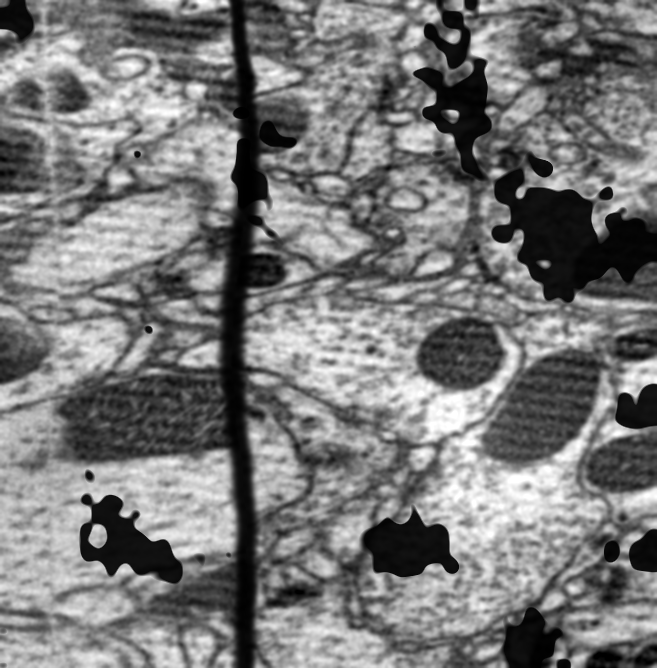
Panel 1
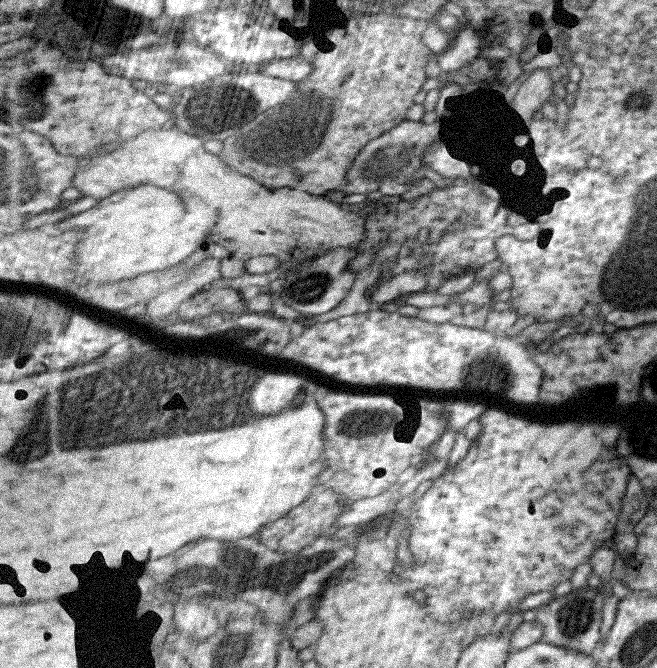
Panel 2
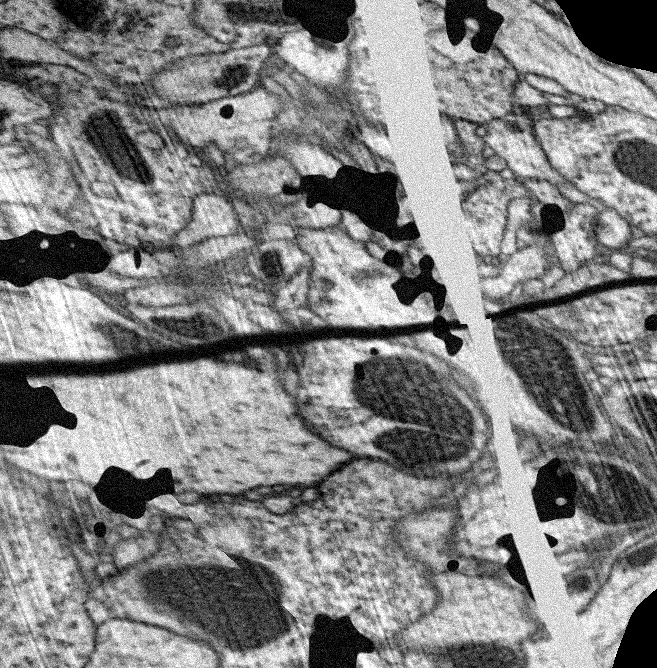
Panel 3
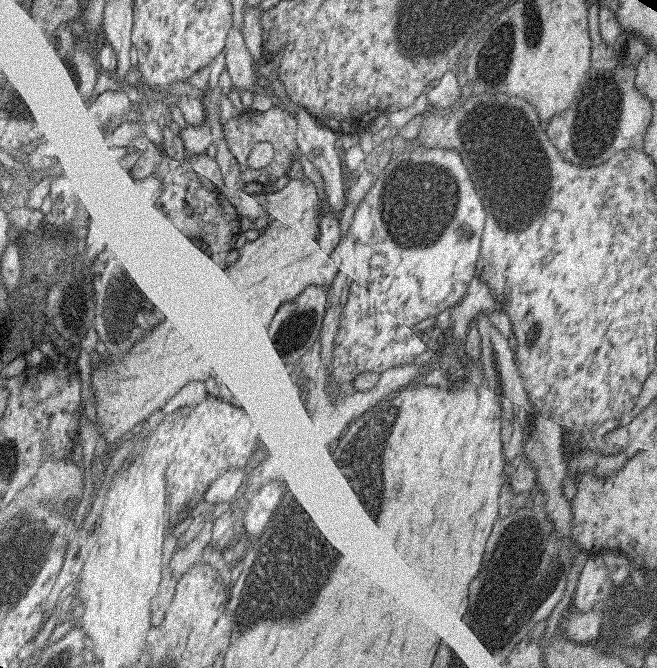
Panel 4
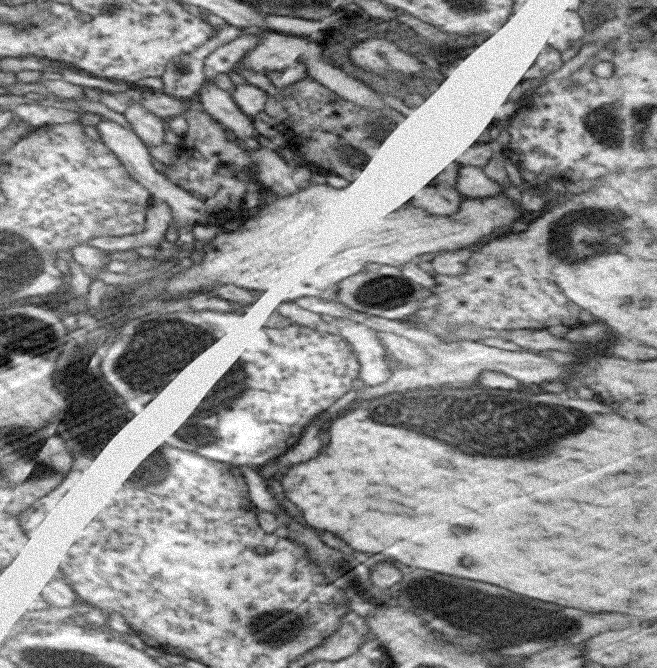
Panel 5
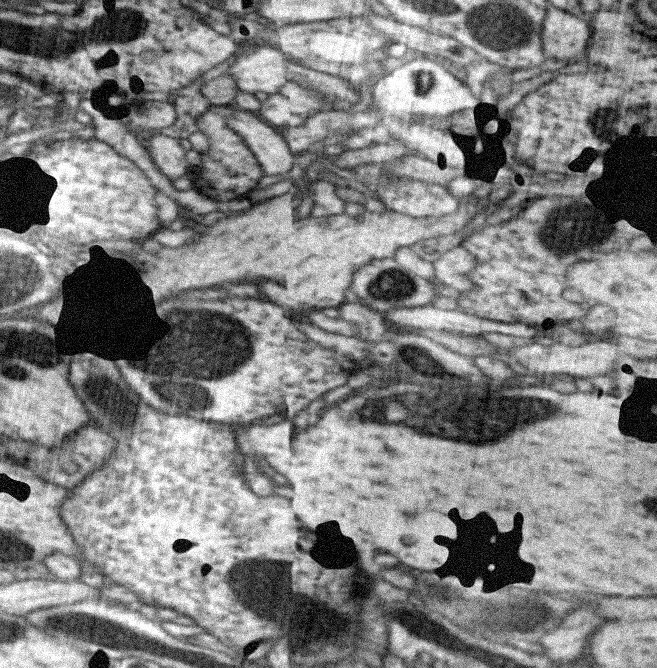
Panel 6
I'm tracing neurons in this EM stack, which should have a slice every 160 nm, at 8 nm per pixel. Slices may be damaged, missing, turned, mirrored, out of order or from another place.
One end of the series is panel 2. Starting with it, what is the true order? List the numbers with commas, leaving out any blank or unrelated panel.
2, 1, 4, 5, 6, 3

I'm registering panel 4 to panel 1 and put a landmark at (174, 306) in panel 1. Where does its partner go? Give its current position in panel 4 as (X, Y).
(209, 502)

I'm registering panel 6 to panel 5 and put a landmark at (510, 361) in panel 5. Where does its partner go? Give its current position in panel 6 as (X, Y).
(505, 354)

